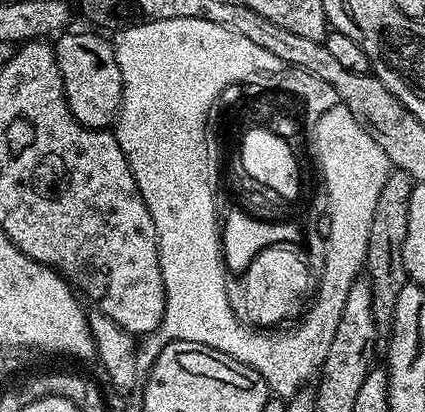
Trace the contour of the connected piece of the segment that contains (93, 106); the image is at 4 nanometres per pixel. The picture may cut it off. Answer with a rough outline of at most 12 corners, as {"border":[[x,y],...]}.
{"border":[[59,34],[52,63],[77,123],[109,128],[122,108],[111,40]]}

